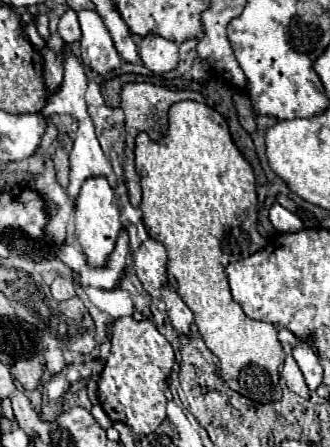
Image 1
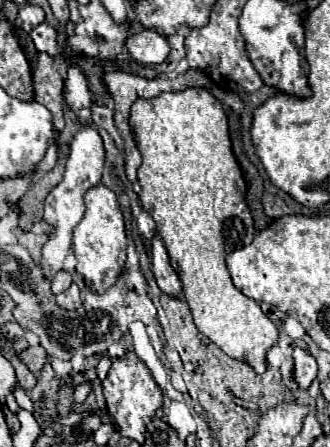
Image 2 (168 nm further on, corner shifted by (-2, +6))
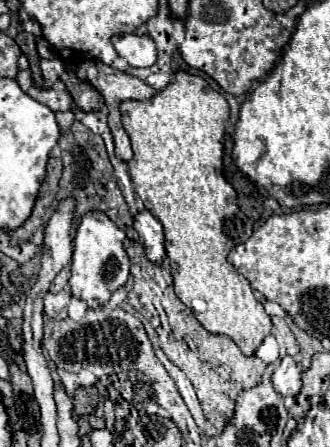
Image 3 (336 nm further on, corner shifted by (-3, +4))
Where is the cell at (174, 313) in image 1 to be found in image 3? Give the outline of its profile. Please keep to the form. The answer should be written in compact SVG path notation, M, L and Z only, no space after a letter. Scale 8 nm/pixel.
M144 210L134 218L134 228L140 234L140 242L144 246L144 256L148 258L148 262L152 262L154 266L162 264L166 258L162 224L148 210Z

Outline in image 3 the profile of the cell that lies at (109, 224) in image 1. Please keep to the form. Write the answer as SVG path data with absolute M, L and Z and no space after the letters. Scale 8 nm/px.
M90 210L82 216L76 236L74 236L74 254L72 254L72 276L70 276L70 290L74 298L86 300L90 308L102 306L108 302L110 294L124 286L128 280L128 266L130 258L124 248L126 234L122 228L116 226L104 212Z

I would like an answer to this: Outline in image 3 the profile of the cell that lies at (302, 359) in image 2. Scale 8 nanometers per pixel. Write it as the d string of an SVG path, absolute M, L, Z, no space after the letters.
M292 356L282 358L272 376L272 384L282 396L296 396L302 390L302 368Z

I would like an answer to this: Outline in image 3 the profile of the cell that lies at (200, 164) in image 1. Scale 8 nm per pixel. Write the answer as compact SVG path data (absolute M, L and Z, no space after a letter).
M176 72L176 82L168 84L154 98L146 102L122 102L120 112L122 126L130 134L134 150L134 158L130 162L132 186L144 206L164 226L164 248L170 260L176 296L196 314L198 322L210 334L230 336L246 356L254 356L262 340L272 332L272 320L264 312L264 306L254 298L250 284L244 280L242 286L242 276L238 276L226 260L228 252L236 244L246 242L252 234L252 224L238 208L236 190L222 174L222 138L228 122L228 102L204 78L188 72Z

